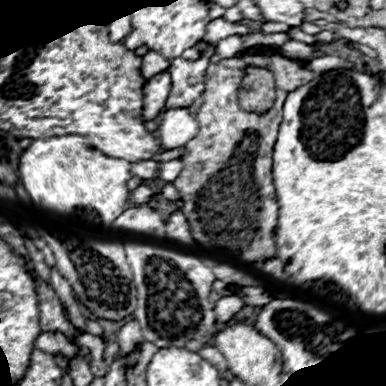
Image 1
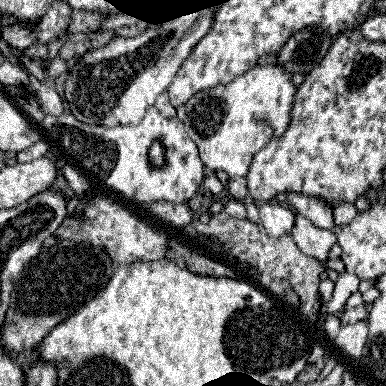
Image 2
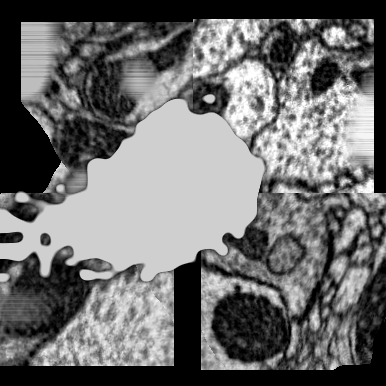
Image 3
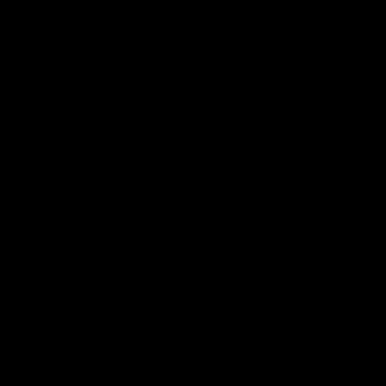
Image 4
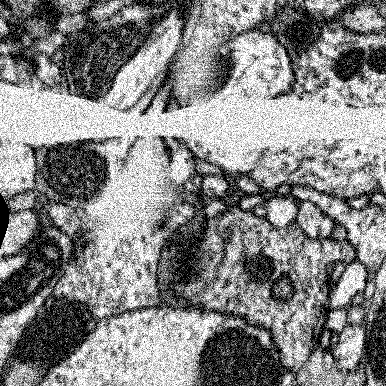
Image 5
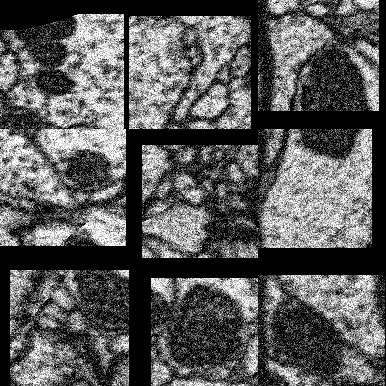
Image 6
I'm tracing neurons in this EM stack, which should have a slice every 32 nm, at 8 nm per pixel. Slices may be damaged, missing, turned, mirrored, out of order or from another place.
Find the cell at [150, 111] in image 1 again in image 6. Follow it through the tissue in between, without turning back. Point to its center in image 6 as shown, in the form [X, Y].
[222, 34]

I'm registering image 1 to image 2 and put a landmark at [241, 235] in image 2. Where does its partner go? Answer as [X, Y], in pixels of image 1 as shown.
[203, 162]

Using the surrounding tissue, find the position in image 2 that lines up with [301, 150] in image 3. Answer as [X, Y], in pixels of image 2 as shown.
[321, 163]

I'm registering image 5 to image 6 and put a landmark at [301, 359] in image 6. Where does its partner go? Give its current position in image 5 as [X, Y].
[38, 325]

